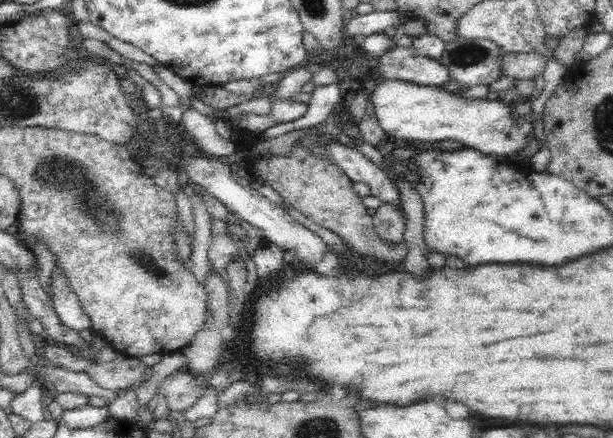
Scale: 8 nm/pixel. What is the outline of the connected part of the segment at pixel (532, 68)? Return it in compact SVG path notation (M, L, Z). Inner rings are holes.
M503 53L501 57L501 78L534 80L544 74L547 57L541 53Z

